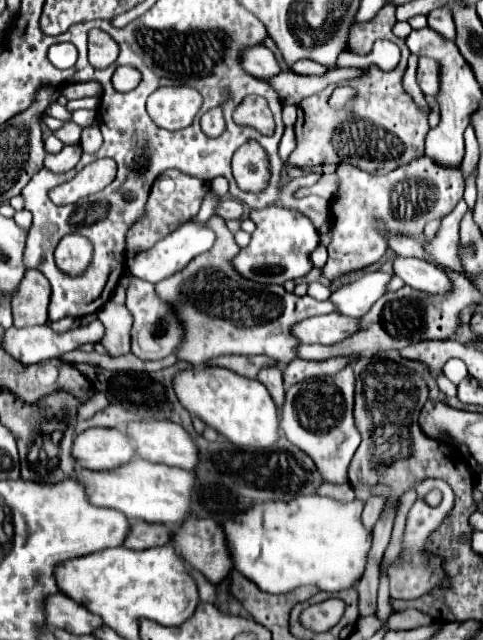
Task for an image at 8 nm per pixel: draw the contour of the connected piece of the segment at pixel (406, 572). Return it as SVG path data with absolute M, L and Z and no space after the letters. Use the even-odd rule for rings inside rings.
M427 479L427 481L419 483L417 491L419 491L419 499L413 503L413 507L409 509L409 517L407 517L407 527L405 527L405 537L403 537L403 551L399 555L401 563L393 563L389 567L391 597L393 599L417 599L417 597L421 597L421 595L429 593L431 589L445 583L445 573L441 569L441 559L427 555L425 553L425 543L427 543L427 537L441 525L443 517L453 509L453 491L445 481L439 481L439 479ZM431 489L439 489L441 495L443 495L443 501L437 507L429 507L427 501L425 501L425 495Z

